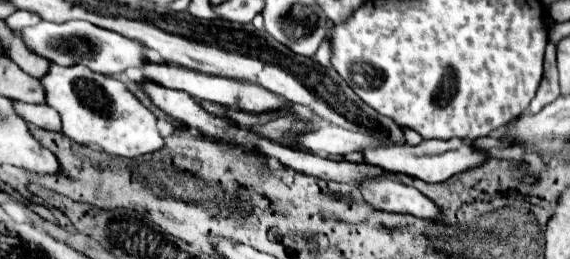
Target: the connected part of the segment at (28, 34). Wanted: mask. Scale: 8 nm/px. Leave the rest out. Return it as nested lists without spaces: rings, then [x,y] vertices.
[[[39,22],[39,26],[31,26],[27,30],[19,32],[21,40],[25,42],[31,52],[41,54],[43,58],[51,62],[59,62],[63,66],[71,64],[83,64],[89,70],[105,76],[113,76],[119,72],[125,72],[127,68],[141,68],[149,64],[149,48],[141,42],[135,42],[131,38],[125,38],[113,30],[99,28],[89,22],[67,22],[67,24],[51,24],[51,22]]]

